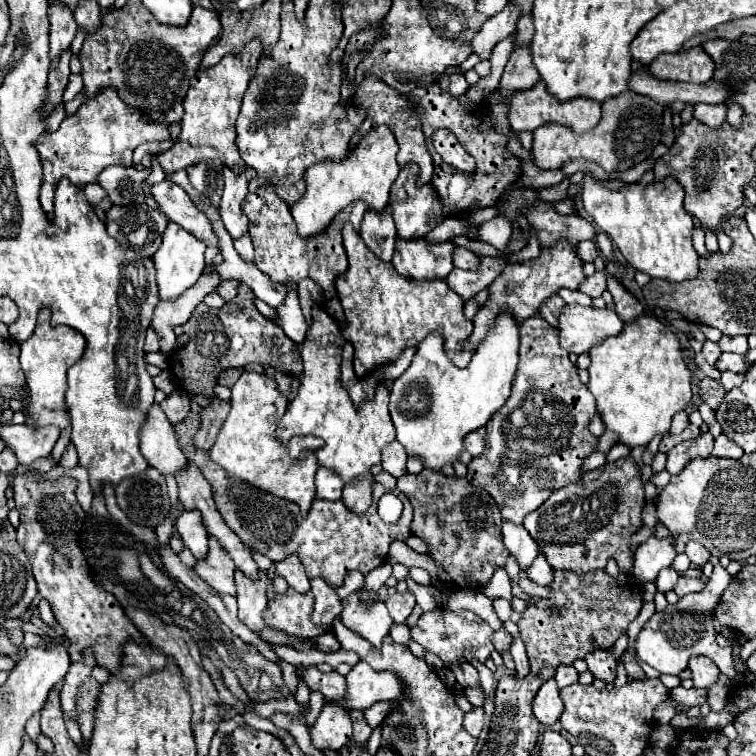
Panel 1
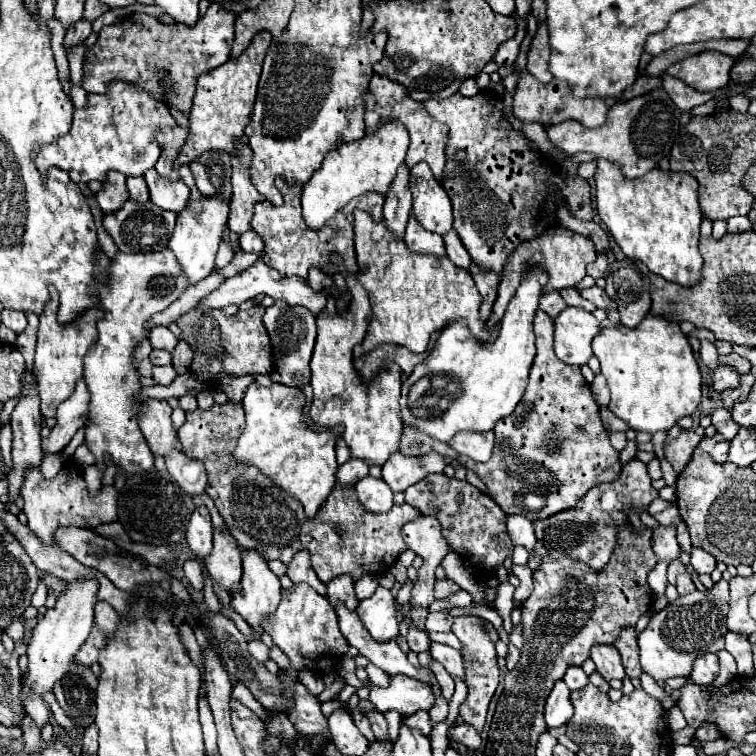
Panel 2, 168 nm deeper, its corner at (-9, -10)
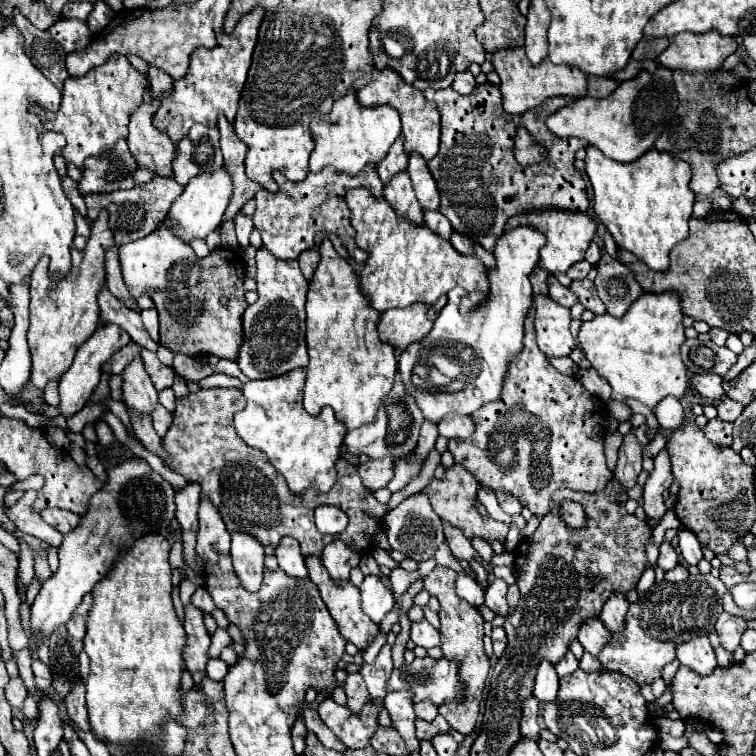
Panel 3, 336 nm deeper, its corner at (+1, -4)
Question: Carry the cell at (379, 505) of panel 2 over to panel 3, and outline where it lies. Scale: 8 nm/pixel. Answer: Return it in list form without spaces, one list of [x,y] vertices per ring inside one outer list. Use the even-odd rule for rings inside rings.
[[[370,459],[368,463],[360,465],[358,473],[360,473],[362,485],[372,493],[386,487],[390,477],[394,475],[394,461],[396,459]]]

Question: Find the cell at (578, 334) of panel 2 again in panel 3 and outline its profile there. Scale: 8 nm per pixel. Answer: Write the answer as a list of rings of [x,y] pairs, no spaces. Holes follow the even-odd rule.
[[[534,295],[536,341],[548,357],[566,357],[574,351],[576,339],[570,333],[570,309],[556,305],[550,297]]]

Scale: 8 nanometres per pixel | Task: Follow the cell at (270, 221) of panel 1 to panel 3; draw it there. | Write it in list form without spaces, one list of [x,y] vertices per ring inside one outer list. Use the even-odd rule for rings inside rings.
[[[324,167],[318,173],[310,173],[304,181],[296,183],[296,181],[288,181],[280,171],[274,171],[274,181],[278,183],[278,193],[270,193],[266,189],[258,191],[254,195],[256,201],[256,213],[252,217],[254,227],[262,233],[262,241],[264,241],[264,249],[268,249],[274,257],[278,259],[298,259],[298,255],[302,251],[308,251],[314,247],[314,235],[320,229],[338,229],[338,237],[344,243],[344,247],[350,245],[350,241],[354,243],[354,229],[346,223],[350,219],[346,205],[342,203],[342,195],[336,193],[332,179],[334,175],[330,175],[332,169]],[[328,173],[328,175],[322,175]],[[330,199],[330,201],[328,201]],[[342,203],[342,205],[340,205]],[[344,217],[344,219],[340,219]],[[332,221],[332,225],[330,225]]]

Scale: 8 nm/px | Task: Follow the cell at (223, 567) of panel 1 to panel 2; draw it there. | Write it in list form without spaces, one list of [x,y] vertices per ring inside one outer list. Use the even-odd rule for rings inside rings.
[[[214,529],[214,549],[204,559],[208,575],[226,591],[242,577],[242,559],[236,541],[228,531]]]

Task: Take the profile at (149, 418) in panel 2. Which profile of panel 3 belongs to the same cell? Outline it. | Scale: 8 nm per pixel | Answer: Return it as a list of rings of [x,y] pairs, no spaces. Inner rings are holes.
[[[134,359],[124,371],[124,403],[128,409],[140,415],[152,415],[154,405],[158,403],[158,391],[150,381],[148,373],[144,371],[142,359]]]

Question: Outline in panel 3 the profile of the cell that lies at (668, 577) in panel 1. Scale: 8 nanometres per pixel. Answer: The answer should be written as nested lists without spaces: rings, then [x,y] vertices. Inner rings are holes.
[[[662,543],[660,545],[660,557],[658,557],[658,567],[662,569],[662,571],[670,571],[672,567],[676,567],[678,565],[678,555],[676,555],[676,551],[674,551],[674,547],[670,545],[670,543]]]

